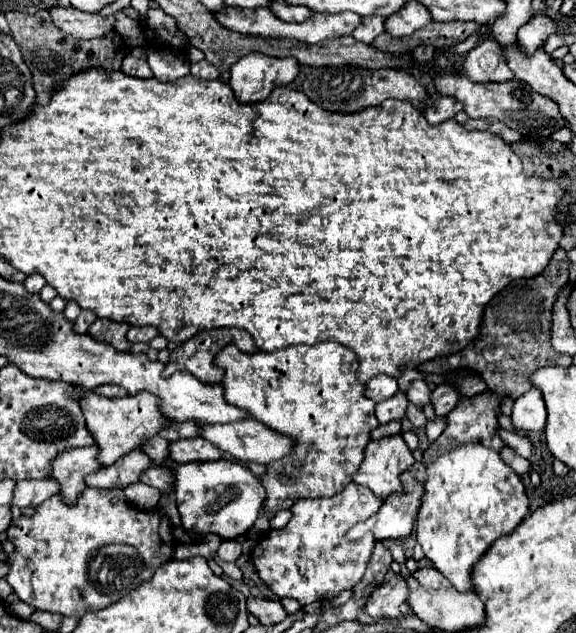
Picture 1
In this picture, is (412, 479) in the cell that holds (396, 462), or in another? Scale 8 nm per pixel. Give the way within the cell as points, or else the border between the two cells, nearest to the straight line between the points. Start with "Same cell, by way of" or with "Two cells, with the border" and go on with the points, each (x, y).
Two cells, with the border (382, 501), (388, 499), (394, 493), (403, 492), (400, 479), (401, 474), (412, 467)

